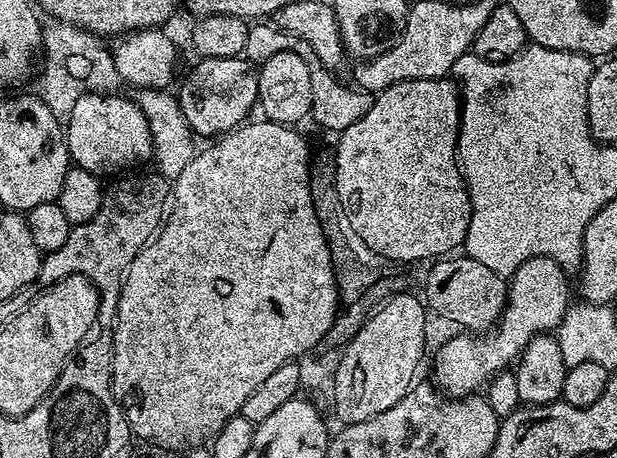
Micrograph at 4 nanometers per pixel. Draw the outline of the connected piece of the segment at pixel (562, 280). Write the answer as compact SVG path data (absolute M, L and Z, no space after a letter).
M536 256L527 262L523 262L523 266L519 266L519 270L515 270L508 281L505 309L499 323L477 335L457 334L461 336L451 337L434 354L434 378L432 377L432 379L435 381L436 387L442 393L448 394L453 398L472 396L478 390L484 389L492 376L506 371L516 361L517 357L521 355L521 352L531 342L533 336L552 333L557 325L560 324L565 316L565 311L568 310L571 303L571 297L569 297L569 280L565 276L568 276L566 269L561 268L555 261L546 256Z

